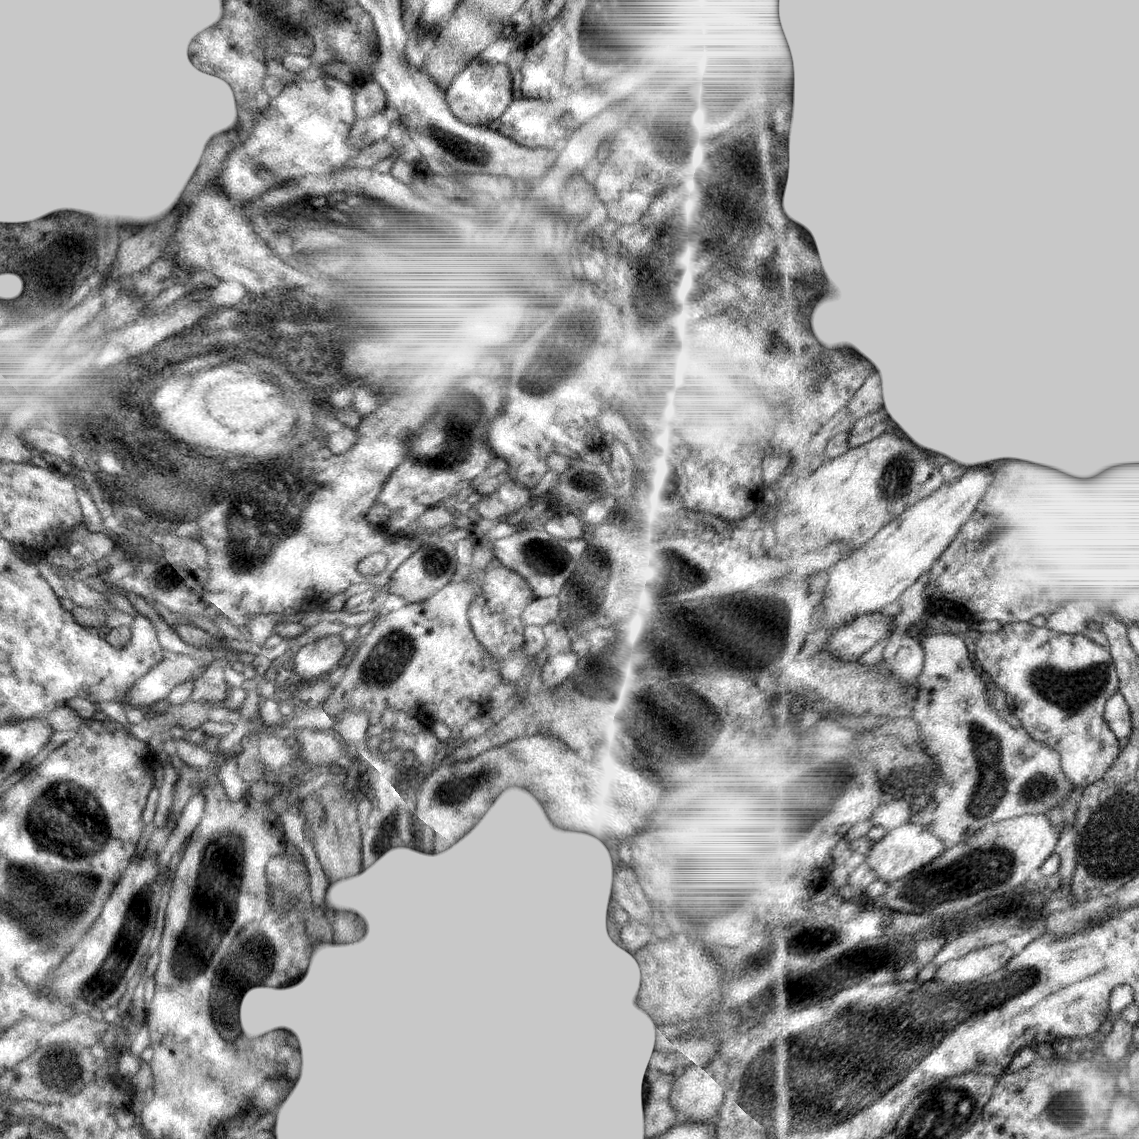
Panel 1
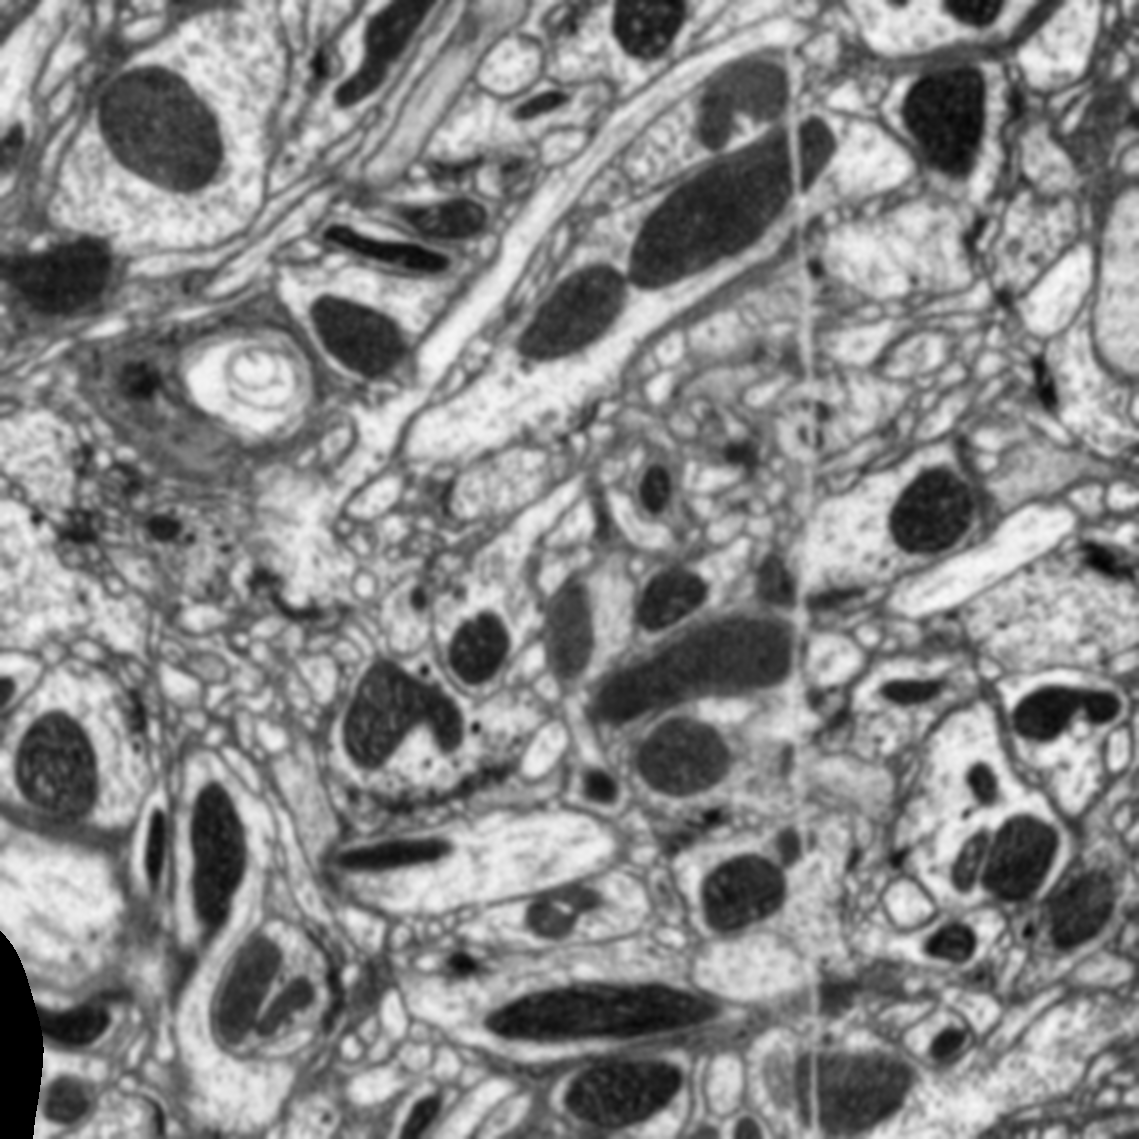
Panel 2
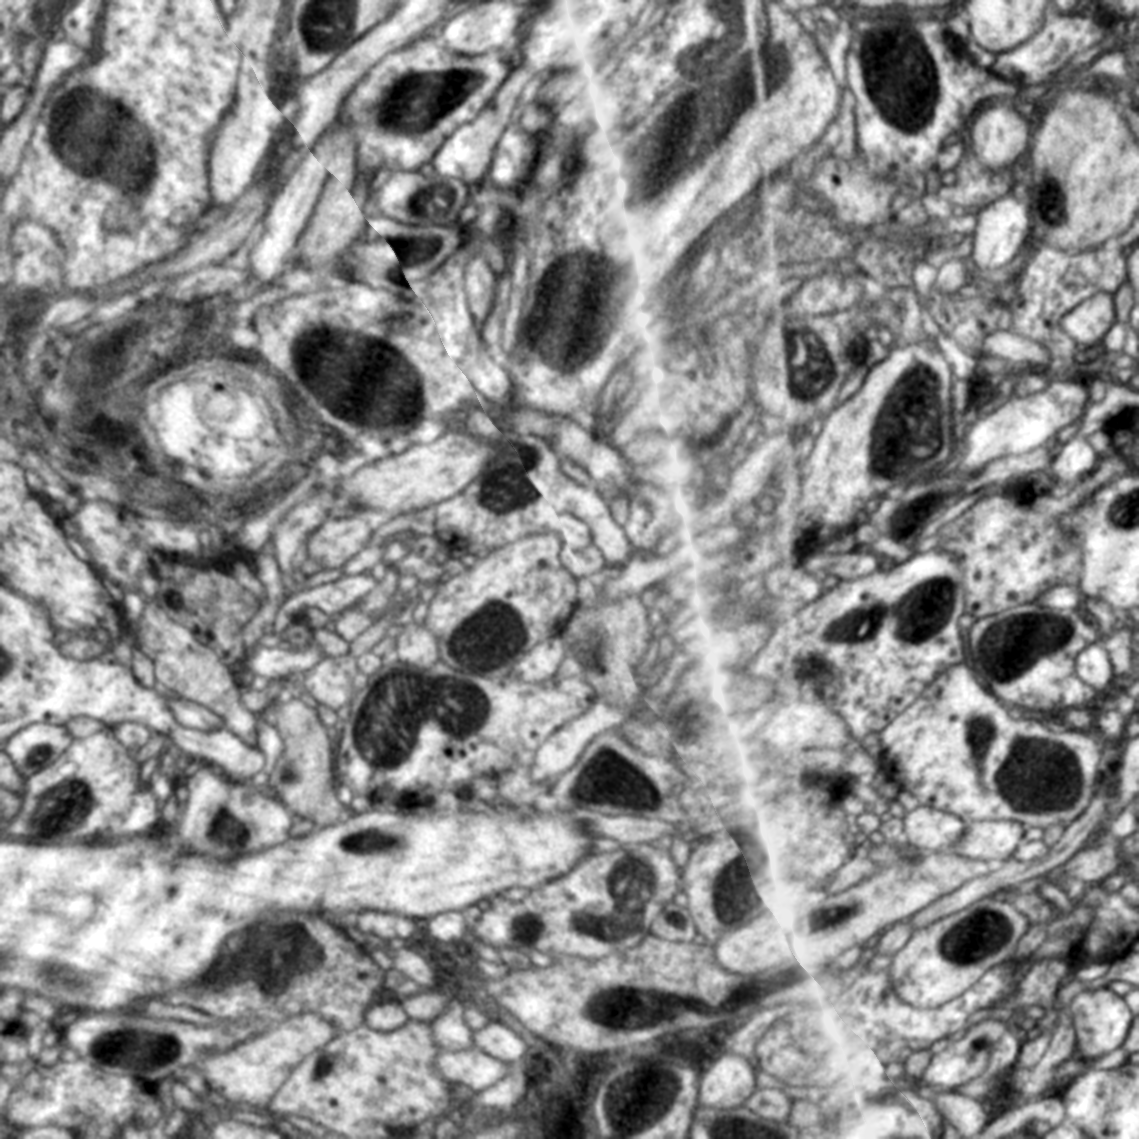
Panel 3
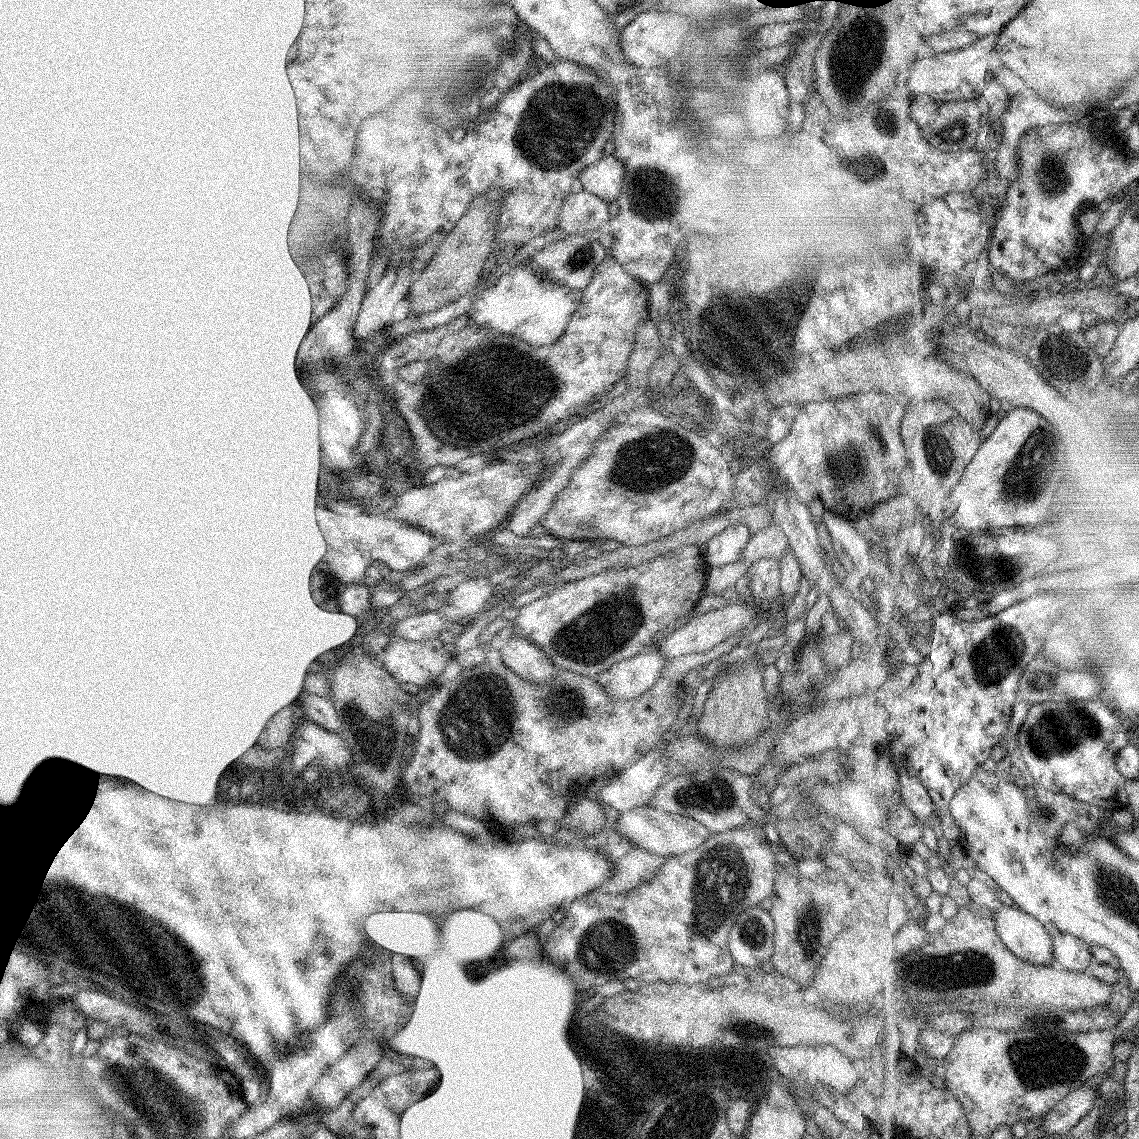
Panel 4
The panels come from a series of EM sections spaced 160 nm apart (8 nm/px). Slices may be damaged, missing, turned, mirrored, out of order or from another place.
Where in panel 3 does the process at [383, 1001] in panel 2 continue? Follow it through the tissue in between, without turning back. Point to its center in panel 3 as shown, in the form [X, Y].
[449, 1033]

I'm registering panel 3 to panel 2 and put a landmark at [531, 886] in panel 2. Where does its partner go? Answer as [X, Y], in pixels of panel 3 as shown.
[562, 874]

